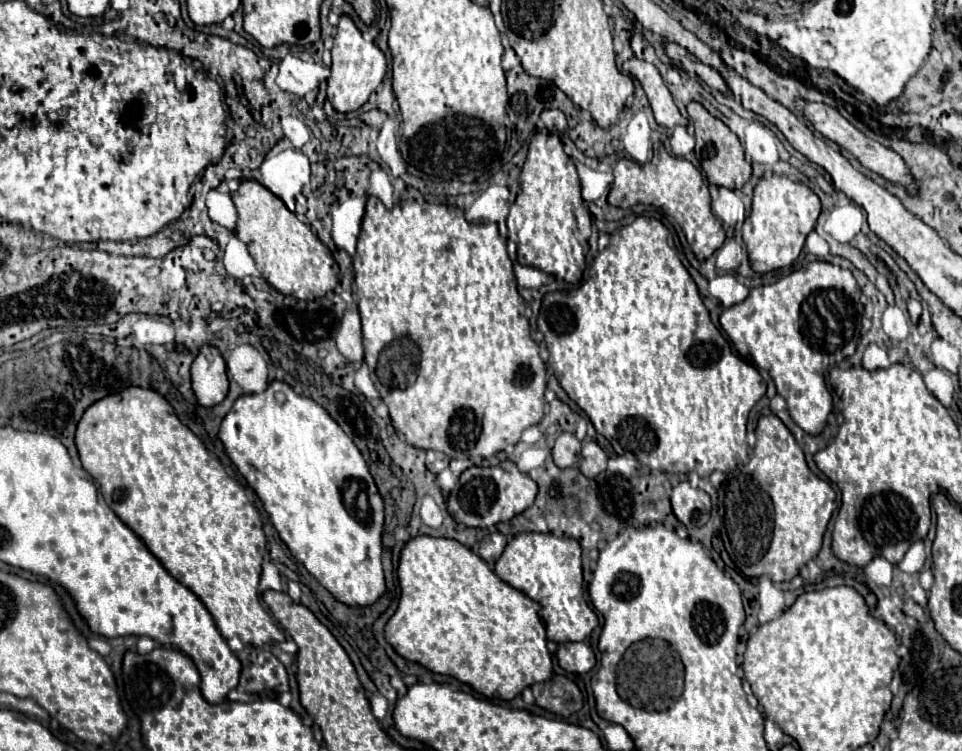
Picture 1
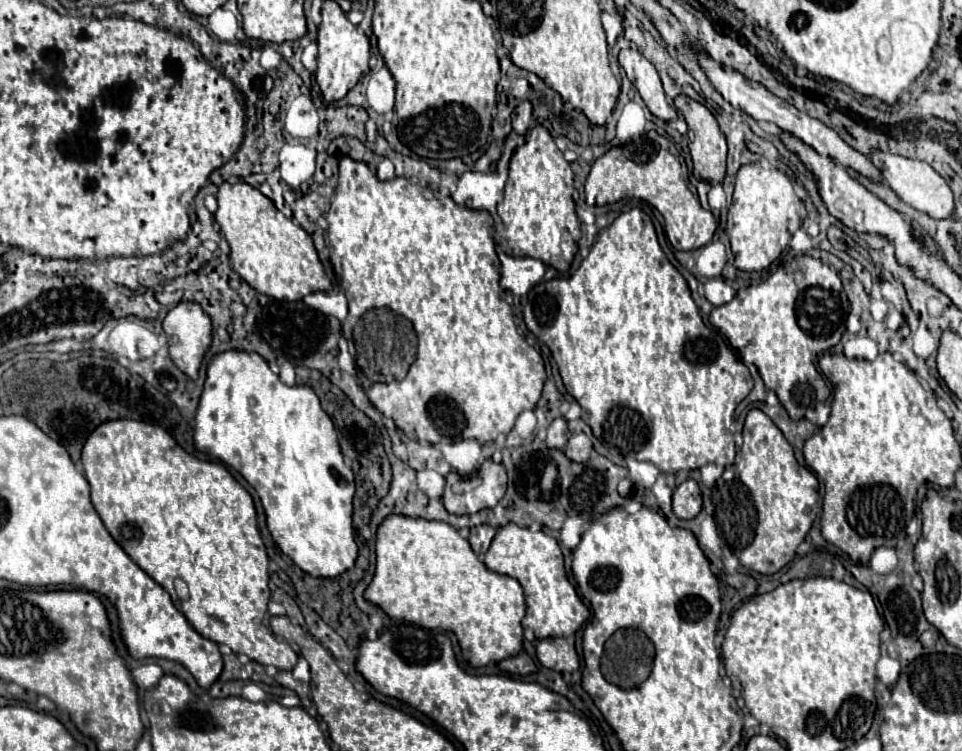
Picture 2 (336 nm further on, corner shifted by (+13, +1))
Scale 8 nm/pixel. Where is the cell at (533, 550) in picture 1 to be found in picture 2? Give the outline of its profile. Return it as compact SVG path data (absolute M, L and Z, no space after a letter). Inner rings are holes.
M507 524L499 528L497 536L493 538L485 554L485 564L489 570L507 574L521 582L527 602L523 628L531 628L539 640L549 636L571 636L581 628L583 622L587 622L589 608L581 602L575 588L567 580L563 568L563 554L553 536L541 530L531 532L517 524Z

